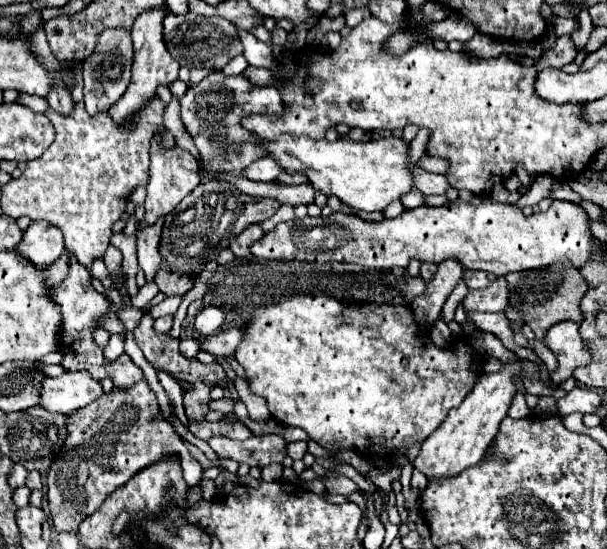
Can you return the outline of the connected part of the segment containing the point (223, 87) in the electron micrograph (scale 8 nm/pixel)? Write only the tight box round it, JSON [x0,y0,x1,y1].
[180,71,284,175]

